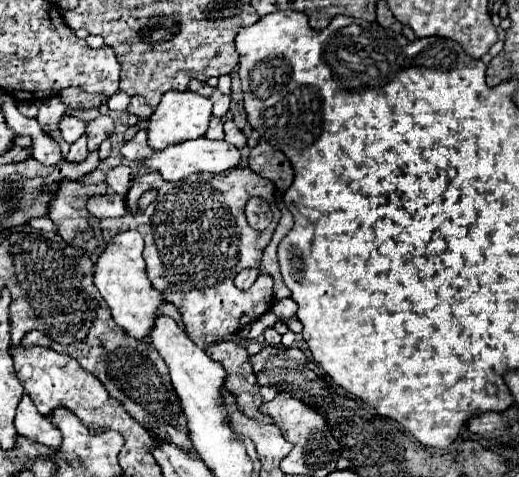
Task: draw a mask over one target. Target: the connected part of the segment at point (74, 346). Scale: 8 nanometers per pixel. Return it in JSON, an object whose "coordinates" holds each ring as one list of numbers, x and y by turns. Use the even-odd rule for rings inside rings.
{"coordinates":[[101,305,97,309,97,317,93,319,85,343,75,341,71,345,59,345,39,331,29,331,23,337,23,345,53,347,55,351,75,357,89,373,95,373,99,377,107,393,113,399,121,401,127,413,135,417,145,429,153,433,161,433,161,437,169,437,169,441,181,445,187,453,193,455,193,451,189,449,189,437,185,433,185,417,181,417,181,407,177,405,177,397,173,397,173,387,169,385,169,373,165,361,147,341,133,339,119,325,115,325,107,307]]}

